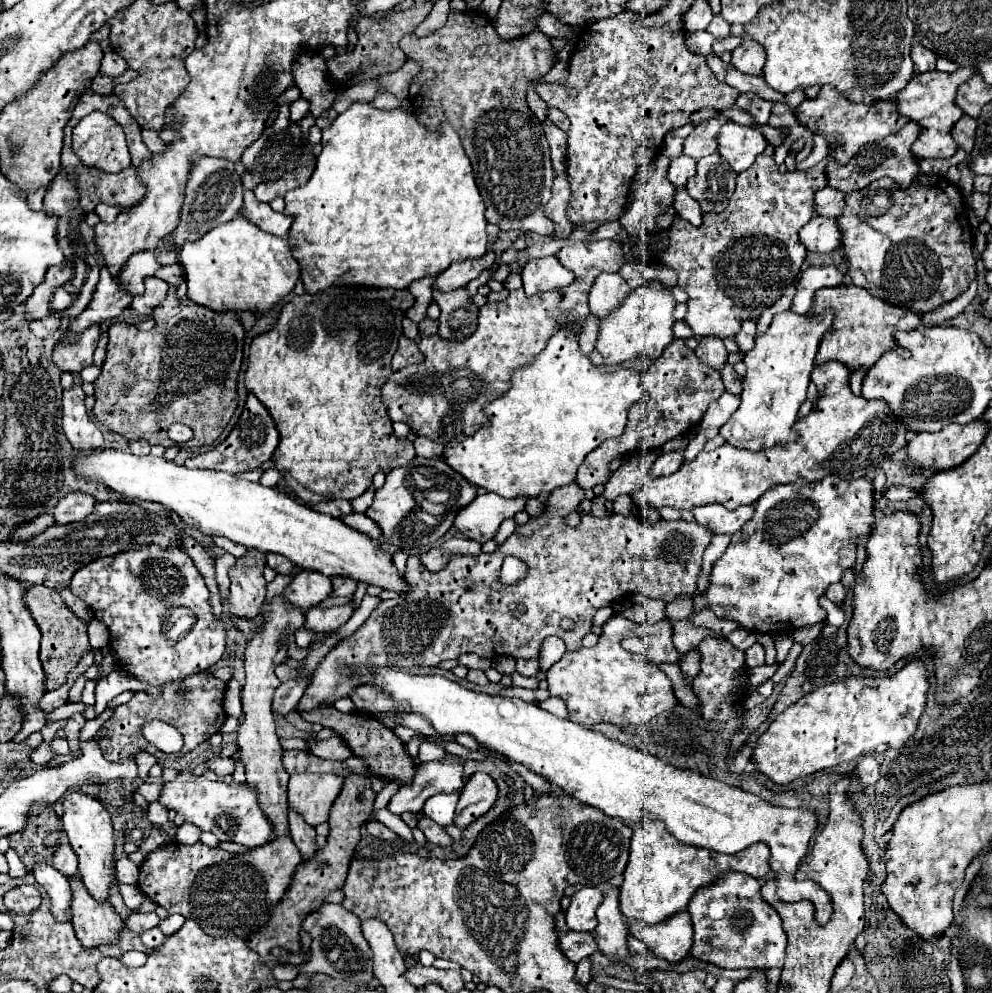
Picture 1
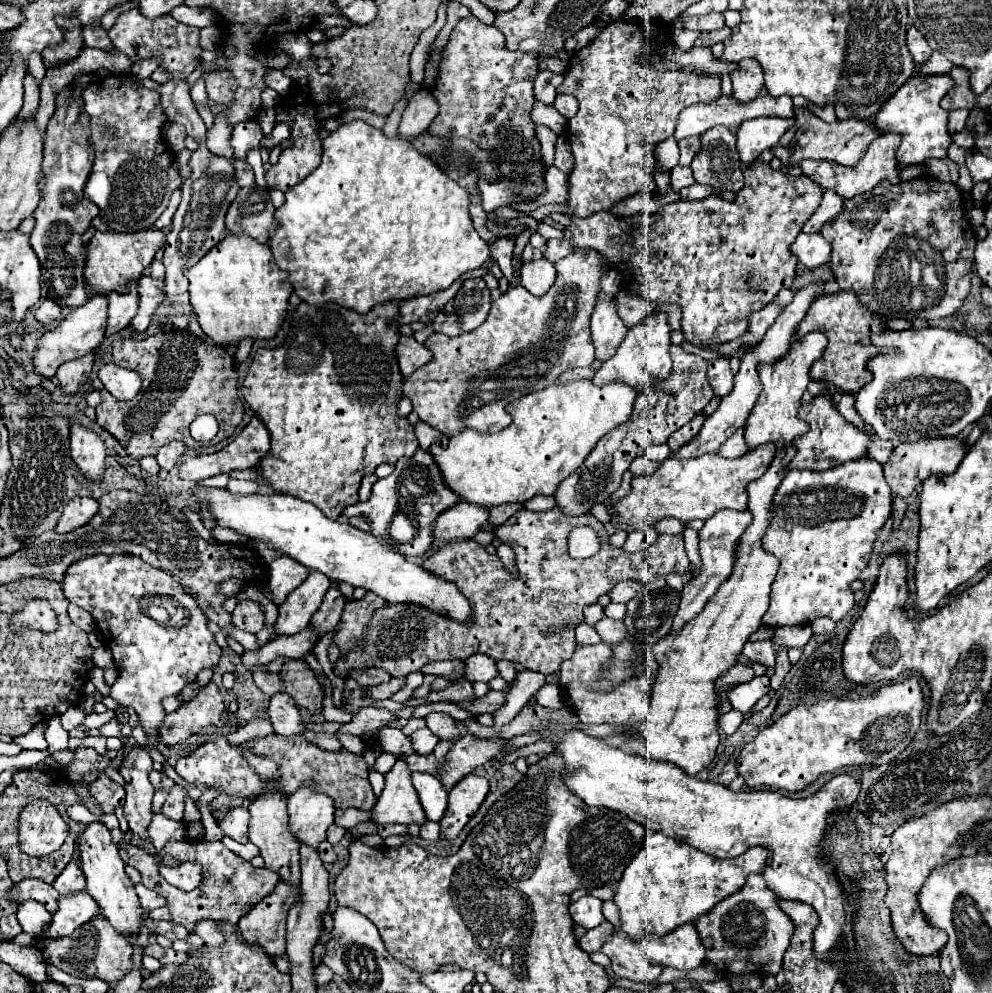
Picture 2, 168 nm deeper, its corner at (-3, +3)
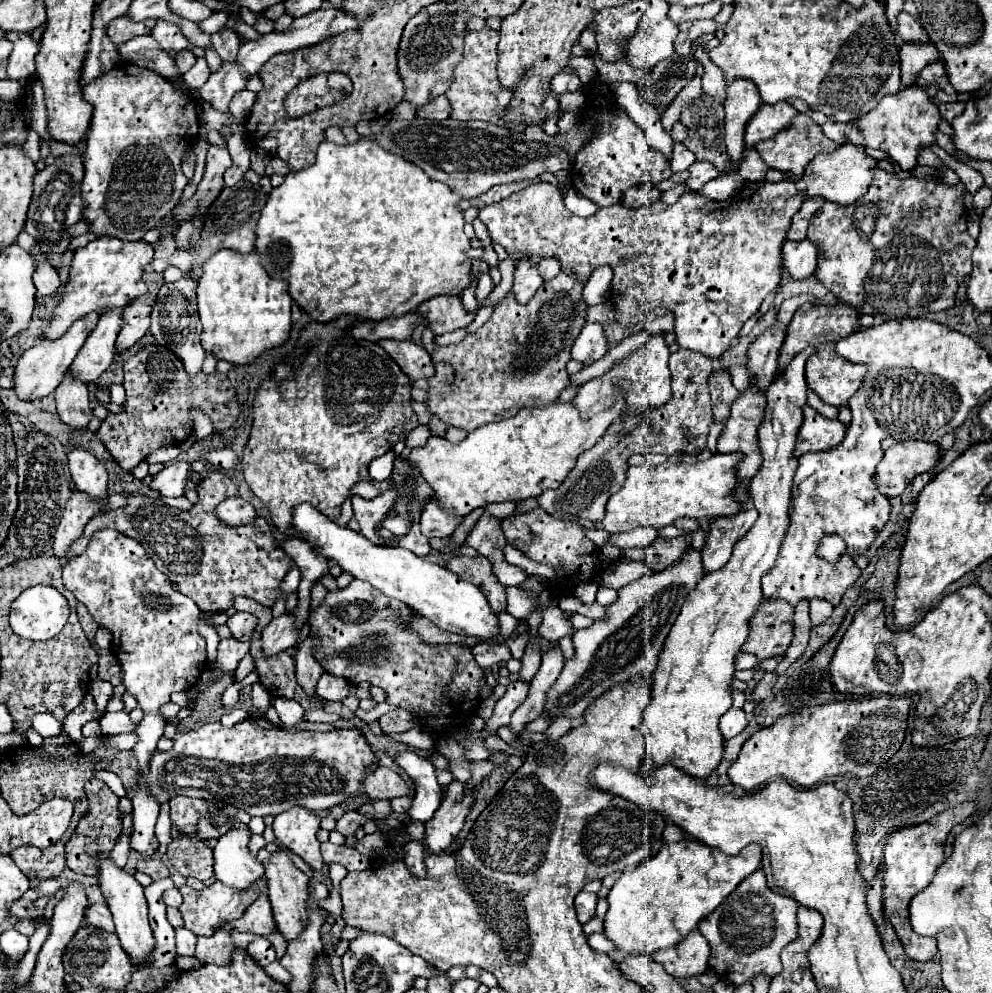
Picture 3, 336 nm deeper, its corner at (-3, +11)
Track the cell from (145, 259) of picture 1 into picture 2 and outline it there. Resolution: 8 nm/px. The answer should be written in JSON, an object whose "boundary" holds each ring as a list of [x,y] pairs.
{"boundary":[[[136,281],[128,283],[128,293],[116,293],[112,291],[108,295],[108,329],[106,335],[122,331],[126,325],[130,325],[132,317],[136,315],[140,305]]]}

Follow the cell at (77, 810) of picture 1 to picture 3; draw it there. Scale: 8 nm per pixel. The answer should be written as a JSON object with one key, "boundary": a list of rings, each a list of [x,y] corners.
{"boundary":[[[100,859],[98,865],[100,865],[100,871],[98,871],[100,889],[102,889],[106,903],[114,915],[116,935],[122,943],[122,949],[128,953],[132,965],[144,965],[150,961],[150,953],[156,947],[156,941],[154,941],[154,935],[152,935],[152,929],[148,923],[148,905],[146,905],[144,889],[132,875],[118,869],[110,859]]]}

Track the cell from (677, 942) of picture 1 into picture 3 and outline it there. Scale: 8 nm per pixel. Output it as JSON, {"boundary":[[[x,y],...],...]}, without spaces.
{"boundary":[[[692,931],[680,945],[654,953],[654,961],[664,965],[672,977],[698,977],[708,969],[710,945],[700,931]]]}

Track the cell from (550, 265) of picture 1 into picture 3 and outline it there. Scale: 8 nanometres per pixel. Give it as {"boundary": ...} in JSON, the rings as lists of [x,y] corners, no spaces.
{"boundary":[[[518,261],[516,263],[514,287],[512,287],[512,295],[516,297],[516,301],[528,303],[542,283],[544,281],[542,281],[536,265],[530,265],[530,261]]]}

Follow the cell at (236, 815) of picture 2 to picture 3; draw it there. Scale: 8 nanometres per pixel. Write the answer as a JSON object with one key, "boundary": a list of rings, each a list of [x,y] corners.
{"boundary":[[[238,825],[218,839],[214,847],[214,873],[216,879],[234,889],[250,889],[264,877],[264,865],[260,865],[248,851],[250,831],[246,825]]]}

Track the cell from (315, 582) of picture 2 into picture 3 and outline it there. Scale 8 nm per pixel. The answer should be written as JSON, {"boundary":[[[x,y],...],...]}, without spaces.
{"boundary":[[[284,613],[282,617],[272,619],[262,631],[262,651],[266,657],[272,657],[280,651],[290,649],[298,639],[298,629],[294,629],[294,615]]]}

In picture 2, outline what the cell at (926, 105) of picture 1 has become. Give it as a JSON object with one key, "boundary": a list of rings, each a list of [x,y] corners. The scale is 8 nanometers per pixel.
{"boundary":[[[914,75],[884,103],[882,111],[876,115],[874,125],[882,133],[892,131],[902,135],[902,143],[896,153],[902,165],[916,165],[928,159],[948,157],[952,137],[948,133],[948,111],[940,107],[940,101],[952,89],[952,85],[952,77],[946,75]]]}

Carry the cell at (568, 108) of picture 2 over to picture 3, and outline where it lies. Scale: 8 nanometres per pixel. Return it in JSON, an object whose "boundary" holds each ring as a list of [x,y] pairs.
{"boundary":[[[564,69],[558,75],[554,75],[554,79],[552,79],[552,93],[554,95],[566,93],[566,91],[576,91],[580,87],[582,87],[582,83],[572,69]]]}

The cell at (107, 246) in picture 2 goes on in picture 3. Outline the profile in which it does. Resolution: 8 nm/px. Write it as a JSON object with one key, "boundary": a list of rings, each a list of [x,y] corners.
{"boundary":[[[98,237],[90,241],[86,247],[76,249],[58,307],[54,309],[50,323],[42,329],[40,339],[62,337],[74,321],[86,317],[92,311],[104,313],[108,309],[122,309],[132,301],[136,301],[136,297],[140,297],[140,293],[144,293],[146,289],[146,283],[142,281],[142,273],[150,265],[152,257],[154,257],[152,245],[144,241],[124,243],[112,237]]]}

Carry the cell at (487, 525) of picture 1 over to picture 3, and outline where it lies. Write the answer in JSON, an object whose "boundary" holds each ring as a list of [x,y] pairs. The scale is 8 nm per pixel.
{"boundary":[[[424,501],[424,509],[420,515],[420,531],[426,537],[450,537],[460,525],[460,521],[462,517],[446,513],[436,501]]]}

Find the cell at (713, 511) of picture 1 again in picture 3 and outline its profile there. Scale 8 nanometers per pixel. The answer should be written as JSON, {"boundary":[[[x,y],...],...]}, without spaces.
{"boundary":[[[746,509],[732,517],[718,517],[710,525],[710,537],[706,539],[706,545],[702,551],[702,561],[706,571],[716,571],[726,565],[728,557],[732,555],[734,543],[740,537],[744,537],[744,533],[748,533],[756,517],[758,517],[756,509]]]}

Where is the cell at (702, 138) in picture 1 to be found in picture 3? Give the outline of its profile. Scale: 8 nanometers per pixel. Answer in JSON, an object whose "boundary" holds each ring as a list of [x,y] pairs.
{"boundary":[[[674,143],[674,151],[672,151],[672,157],[670,157],[670,167],[672,167],[674,173],[688,169],[694,161],[696,161],[696,157],[694,157],[692,151],[688,151],[682,143]]]}

